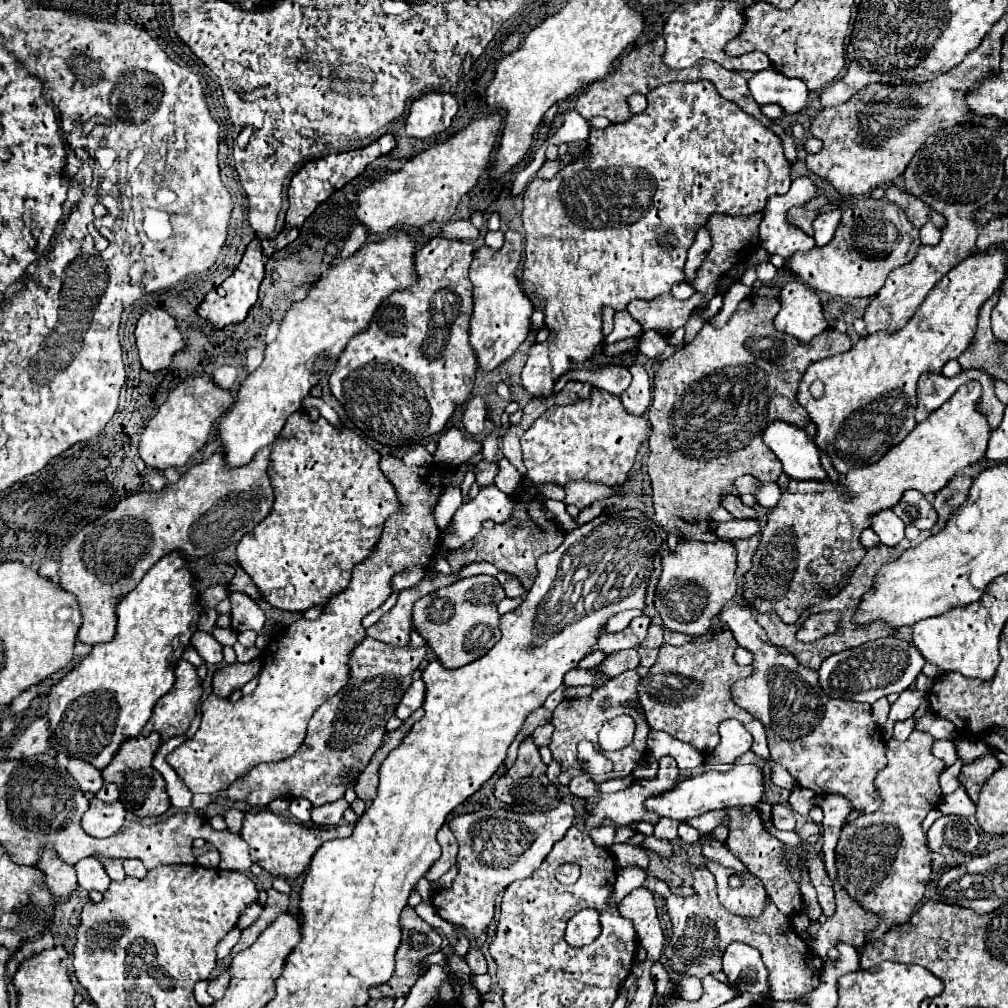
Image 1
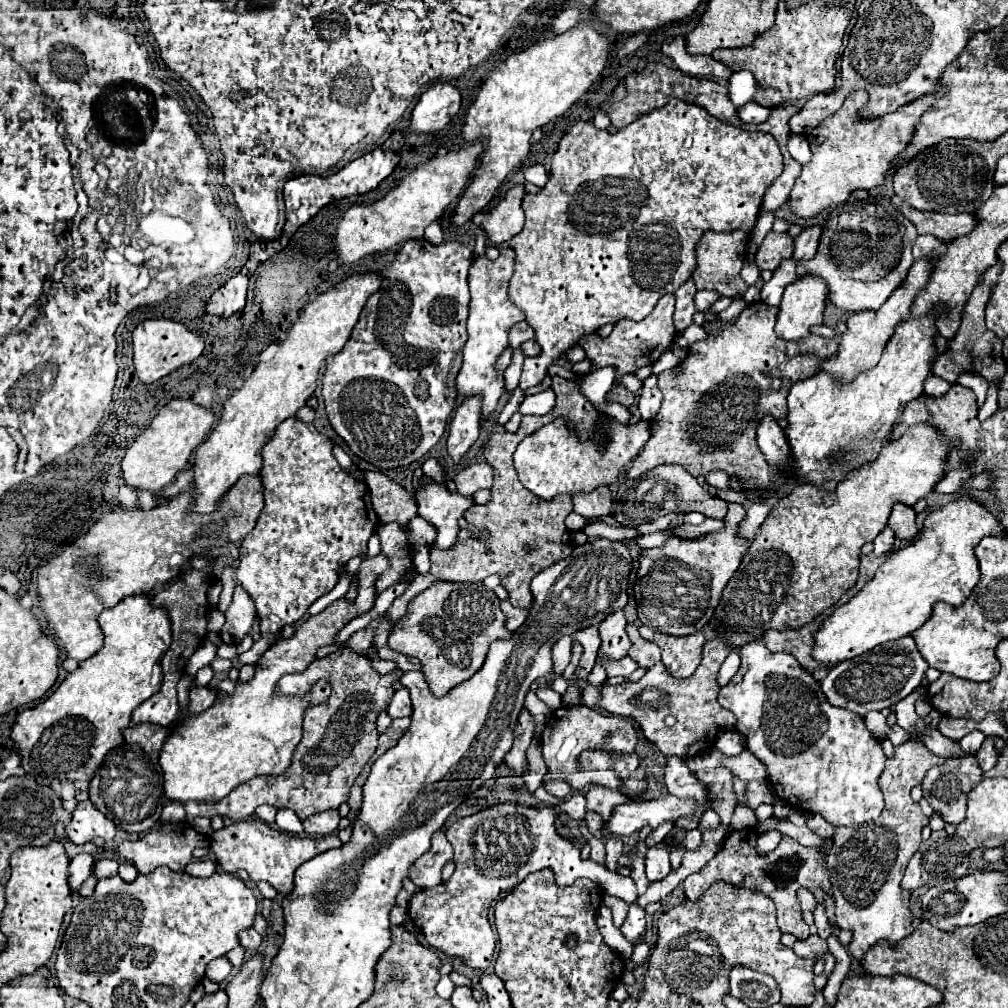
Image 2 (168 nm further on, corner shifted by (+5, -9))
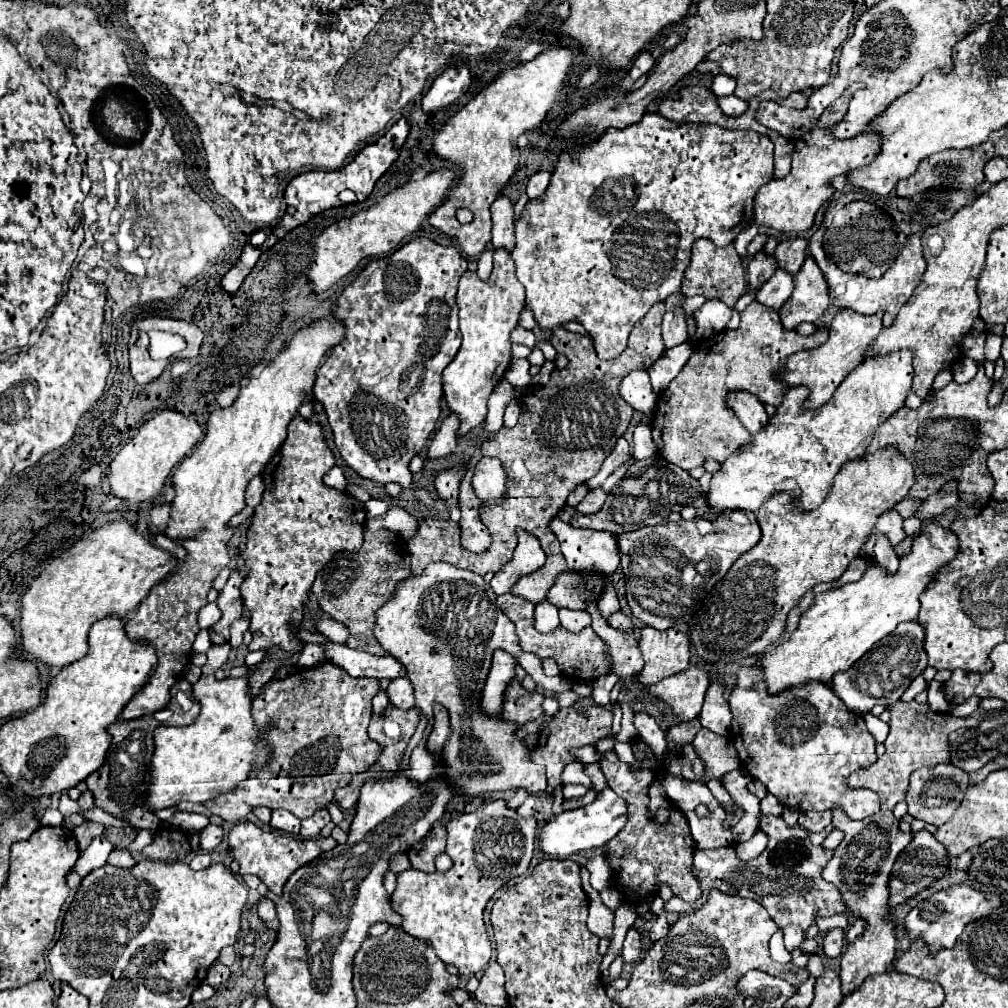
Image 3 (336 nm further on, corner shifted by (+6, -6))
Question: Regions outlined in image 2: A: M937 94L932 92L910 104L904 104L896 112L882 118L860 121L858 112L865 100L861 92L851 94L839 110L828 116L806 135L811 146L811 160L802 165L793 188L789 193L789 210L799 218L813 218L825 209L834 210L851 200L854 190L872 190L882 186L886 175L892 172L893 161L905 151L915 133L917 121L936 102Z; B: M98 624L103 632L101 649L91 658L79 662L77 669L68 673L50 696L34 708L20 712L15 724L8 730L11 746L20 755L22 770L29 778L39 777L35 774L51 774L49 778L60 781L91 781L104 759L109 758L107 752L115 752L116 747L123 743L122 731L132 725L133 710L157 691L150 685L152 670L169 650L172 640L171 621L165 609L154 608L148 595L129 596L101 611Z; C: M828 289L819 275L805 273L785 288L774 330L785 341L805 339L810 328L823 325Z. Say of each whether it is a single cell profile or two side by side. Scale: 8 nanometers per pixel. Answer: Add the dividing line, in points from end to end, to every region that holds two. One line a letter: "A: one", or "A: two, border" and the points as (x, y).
A: one
B: one
C: one

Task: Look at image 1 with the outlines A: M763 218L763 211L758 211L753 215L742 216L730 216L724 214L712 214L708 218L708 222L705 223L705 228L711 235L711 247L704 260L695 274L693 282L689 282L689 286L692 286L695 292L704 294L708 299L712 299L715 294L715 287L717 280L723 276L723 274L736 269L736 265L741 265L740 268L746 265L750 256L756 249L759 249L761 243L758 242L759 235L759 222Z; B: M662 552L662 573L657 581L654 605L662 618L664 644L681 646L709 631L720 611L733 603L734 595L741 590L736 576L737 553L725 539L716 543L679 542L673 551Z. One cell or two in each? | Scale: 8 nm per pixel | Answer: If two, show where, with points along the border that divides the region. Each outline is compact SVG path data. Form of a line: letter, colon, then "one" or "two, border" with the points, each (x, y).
A: one
B: two, border (663, 627), (684, 632), (692, 638)

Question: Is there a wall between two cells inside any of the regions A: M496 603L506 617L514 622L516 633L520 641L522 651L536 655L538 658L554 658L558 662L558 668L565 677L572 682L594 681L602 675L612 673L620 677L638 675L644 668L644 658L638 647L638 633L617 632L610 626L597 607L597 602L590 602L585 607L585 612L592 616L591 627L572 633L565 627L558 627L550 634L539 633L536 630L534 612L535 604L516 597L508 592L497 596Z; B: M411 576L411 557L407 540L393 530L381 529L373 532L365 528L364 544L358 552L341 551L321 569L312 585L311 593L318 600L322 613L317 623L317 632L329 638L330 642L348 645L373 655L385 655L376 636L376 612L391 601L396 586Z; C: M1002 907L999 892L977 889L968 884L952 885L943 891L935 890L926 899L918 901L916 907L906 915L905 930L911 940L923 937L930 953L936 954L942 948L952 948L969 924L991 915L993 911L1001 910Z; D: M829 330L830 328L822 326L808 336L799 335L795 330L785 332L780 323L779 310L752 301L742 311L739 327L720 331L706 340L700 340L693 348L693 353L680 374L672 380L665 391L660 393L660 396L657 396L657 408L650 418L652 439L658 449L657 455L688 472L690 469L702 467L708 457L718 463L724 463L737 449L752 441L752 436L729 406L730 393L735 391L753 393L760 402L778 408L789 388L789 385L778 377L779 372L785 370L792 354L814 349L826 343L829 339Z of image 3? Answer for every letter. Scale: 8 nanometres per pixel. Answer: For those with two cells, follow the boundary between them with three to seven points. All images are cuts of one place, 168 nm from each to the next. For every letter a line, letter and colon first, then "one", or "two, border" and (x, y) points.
A: two, border (591, 625), (593, 631), (604, 644), (604, 652), (610, 662), (611, 671)
B: two, border (322, 612), (324, 611), (333, 620), (340, 622), (347, 629), (349, 632), (347, 644)
C: one
D: one

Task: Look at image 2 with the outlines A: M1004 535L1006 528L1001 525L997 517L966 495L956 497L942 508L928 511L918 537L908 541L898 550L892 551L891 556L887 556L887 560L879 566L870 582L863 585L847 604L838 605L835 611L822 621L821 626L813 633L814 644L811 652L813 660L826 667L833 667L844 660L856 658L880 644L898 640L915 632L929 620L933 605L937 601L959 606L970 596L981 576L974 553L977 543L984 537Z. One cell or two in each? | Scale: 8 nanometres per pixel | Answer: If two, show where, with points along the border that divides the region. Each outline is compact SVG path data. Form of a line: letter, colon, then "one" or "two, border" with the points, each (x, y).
A: one

